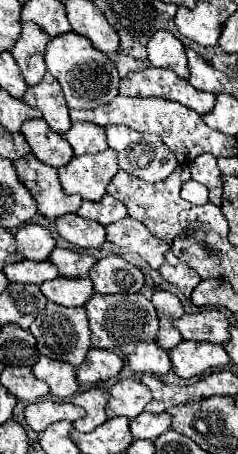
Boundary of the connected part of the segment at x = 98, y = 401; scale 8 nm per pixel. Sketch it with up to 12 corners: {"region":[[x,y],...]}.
{"region":[[89,389],[71,401],[87,411],[75,429],[89,433],[107,421],[109,393]]}

